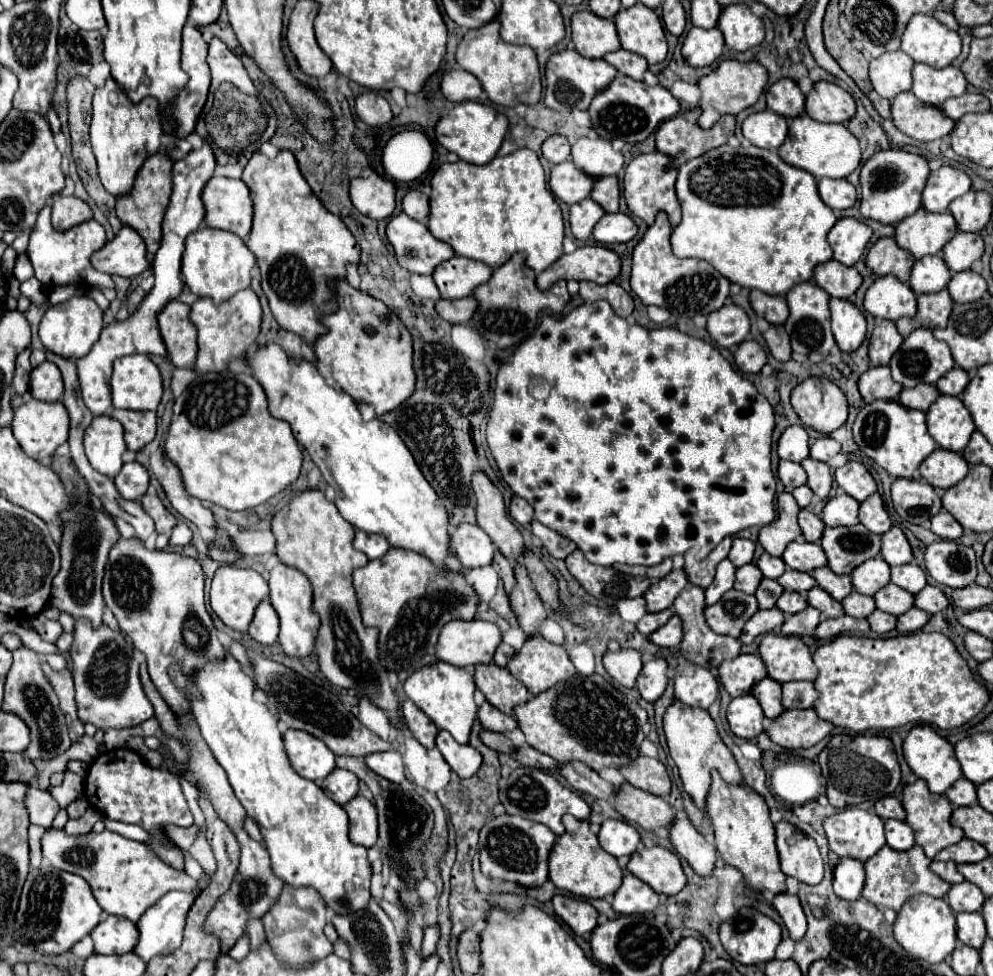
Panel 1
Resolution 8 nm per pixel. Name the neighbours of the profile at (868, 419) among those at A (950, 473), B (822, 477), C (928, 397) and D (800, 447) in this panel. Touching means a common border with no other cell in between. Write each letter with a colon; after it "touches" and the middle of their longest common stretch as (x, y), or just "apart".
A: touches (926, 457)
B: apart
C: touches (910, 407)
D: apart

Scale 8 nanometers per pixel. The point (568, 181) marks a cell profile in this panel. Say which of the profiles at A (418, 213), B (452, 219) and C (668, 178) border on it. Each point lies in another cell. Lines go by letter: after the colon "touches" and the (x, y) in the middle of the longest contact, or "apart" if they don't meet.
A: apart
B: touches (553, 194)
C: apart

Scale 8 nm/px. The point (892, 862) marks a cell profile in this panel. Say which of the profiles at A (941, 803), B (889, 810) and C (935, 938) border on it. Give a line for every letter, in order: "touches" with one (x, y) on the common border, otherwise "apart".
A: touches (923, 850)
B: apart
C: touches (915, 895)

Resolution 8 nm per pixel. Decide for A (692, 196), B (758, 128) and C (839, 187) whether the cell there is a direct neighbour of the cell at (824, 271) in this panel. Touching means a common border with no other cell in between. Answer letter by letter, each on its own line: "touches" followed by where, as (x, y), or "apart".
A: touches (816, 265)
B: apart
C: apart

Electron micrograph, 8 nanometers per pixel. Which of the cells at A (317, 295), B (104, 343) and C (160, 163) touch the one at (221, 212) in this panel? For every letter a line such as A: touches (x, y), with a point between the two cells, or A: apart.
A: touches (252, 205)
B: touches (202, 200)
C: apart

